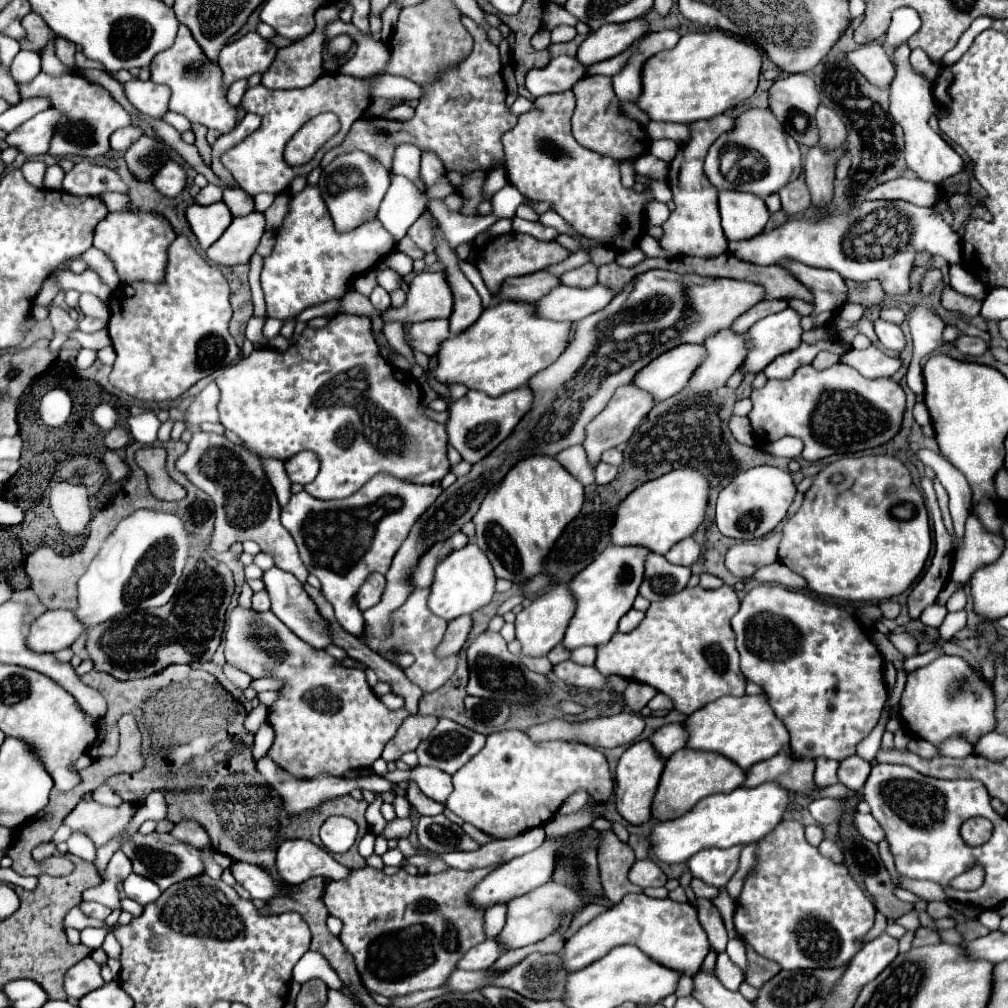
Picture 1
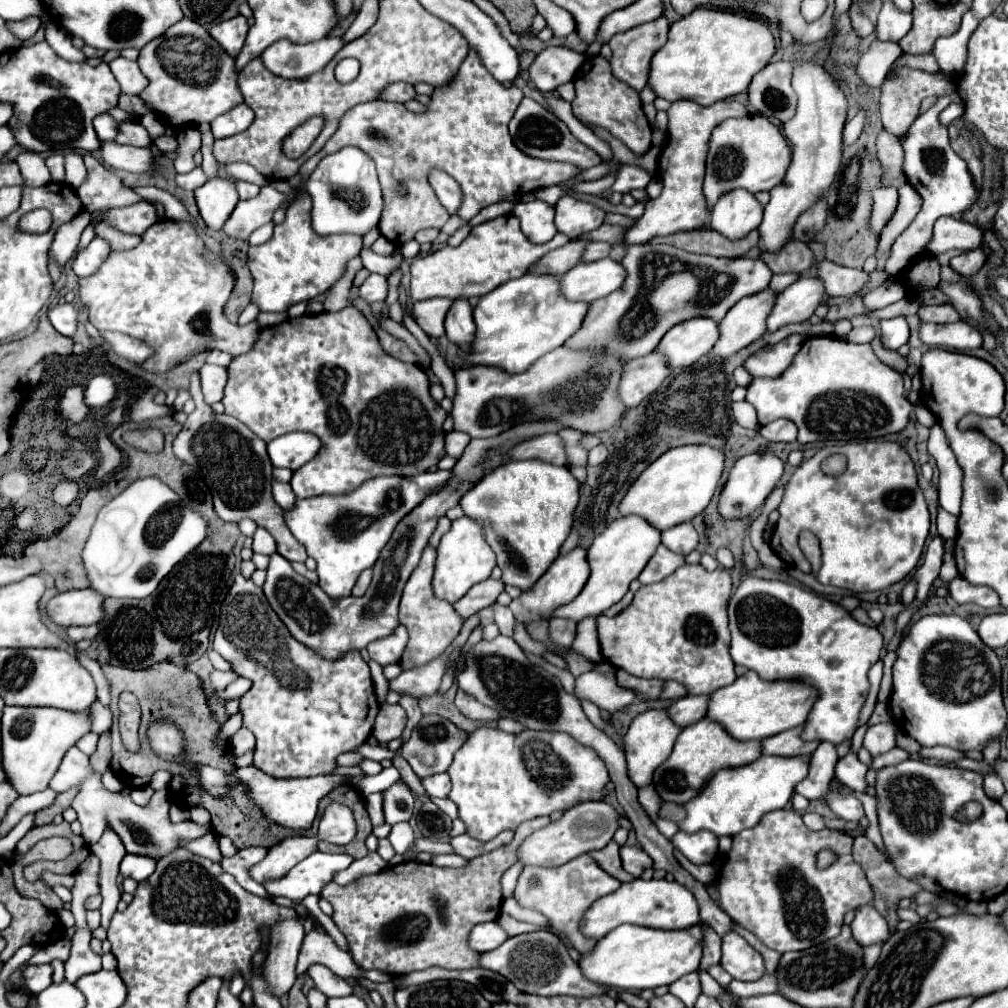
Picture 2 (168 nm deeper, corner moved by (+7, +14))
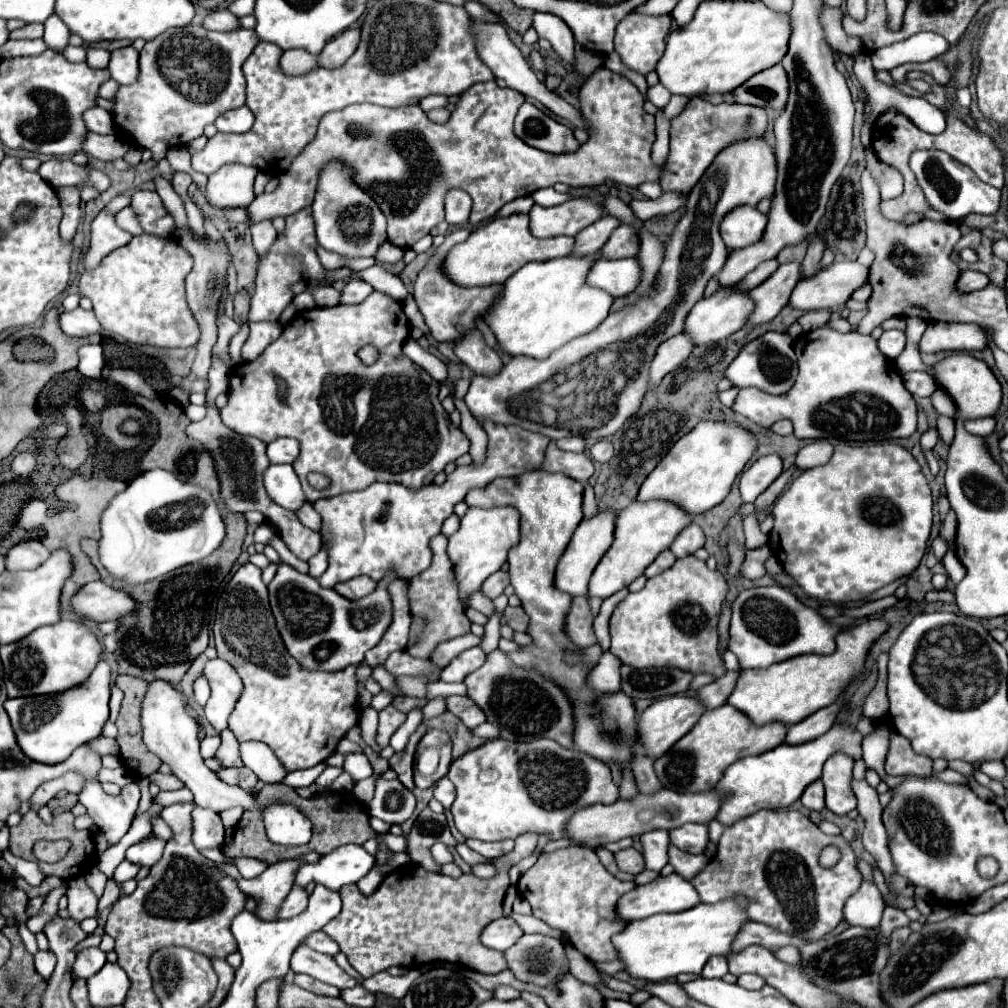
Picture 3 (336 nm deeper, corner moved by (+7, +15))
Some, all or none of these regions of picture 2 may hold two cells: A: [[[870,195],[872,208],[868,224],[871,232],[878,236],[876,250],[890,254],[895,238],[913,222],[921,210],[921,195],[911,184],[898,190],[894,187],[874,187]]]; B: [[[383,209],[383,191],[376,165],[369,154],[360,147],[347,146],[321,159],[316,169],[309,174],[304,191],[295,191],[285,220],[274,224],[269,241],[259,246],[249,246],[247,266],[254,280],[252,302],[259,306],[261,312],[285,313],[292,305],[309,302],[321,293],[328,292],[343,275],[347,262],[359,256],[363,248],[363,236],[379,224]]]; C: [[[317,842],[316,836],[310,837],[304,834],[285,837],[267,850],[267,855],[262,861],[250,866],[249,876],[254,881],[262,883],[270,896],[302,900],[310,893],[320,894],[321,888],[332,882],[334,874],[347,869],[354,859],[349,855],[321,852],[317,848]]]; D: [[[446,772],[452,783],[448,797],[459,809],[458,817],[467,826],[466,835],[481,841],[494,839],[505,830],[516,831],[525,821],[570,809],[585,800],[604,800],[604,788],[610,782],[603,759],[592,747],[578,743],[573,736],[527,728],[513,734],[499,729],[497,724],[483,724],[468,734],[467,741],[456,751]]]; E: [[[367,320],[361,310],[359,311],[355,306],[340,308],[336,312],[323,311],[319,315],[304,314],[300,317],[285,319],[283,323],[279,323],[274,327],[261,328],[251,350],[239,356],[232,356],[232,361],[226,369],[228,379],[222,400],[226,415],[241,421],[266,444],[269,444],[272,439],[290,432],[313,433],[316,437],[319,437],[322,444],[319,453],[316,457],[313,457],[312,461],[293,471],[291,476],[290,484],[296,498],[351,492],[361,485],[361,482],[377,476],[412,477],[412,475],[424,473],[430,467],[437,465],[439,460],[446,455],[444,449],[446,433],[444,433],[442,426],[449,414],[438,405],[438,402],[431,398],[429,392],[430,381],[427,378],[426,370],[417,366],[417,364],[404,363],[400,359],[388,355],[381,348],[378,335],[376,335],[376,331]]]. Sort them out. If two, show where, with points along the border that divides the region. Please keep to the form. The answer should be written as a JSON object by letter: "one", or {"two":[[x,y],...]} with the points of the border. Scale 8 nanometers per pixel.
{"A":{"two":[[898,190],[899,200],[896,210],[883,227],[879,236]]},"B":{"two":[[304,190],[311,201],[312,228],[319,234],[352,232],[359,233],[362,236]]},"C":{"two":[[318,850],[314,850],[297,862],[283,876],[264,879],[261,882]]},"D":"one","E":"one"}

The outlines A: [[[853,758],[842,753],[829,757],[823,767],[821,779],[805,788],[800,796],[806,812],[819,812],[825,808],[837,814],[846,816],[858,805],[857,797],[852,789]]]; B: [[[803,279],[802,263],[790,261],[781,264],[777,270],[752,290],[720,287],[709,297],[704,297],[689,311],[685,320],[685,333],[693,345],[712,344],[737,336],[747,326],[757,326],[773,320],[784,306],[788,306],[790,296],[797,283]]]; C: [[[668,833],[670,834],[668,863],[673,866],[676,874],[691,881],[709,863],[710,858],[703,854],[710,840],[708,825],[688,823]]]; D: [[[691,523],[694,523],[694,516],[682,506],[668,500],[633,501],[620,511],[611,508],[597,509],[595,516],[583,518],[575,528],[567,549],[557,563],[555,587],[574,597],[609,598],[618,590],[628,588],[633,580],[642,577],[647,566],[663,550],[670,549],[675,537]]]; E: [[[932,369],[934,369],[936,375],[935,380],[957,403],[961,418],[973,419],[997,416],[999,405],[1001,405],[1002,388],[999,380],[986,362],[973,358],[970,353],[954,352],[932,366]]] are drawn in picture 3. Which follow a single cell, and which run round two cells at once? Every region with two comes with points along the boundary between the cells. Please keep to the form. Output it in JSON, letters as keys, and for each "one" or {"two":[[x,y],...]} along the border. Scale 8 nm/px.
{"A":{"two":[[821,779],[820,782],[823,786],[826,807]]},"B":{"two":[[750,290],[748,293],[755,304],[748,316],[748,325]]},"C":{"two":[[670,844],[672,843],[689,853],[702,854]]},"D":{"two":[[618,511],[615,518],[612,544],[604,552],[589,576],[587,583],[588,596]]},"E":"one"}

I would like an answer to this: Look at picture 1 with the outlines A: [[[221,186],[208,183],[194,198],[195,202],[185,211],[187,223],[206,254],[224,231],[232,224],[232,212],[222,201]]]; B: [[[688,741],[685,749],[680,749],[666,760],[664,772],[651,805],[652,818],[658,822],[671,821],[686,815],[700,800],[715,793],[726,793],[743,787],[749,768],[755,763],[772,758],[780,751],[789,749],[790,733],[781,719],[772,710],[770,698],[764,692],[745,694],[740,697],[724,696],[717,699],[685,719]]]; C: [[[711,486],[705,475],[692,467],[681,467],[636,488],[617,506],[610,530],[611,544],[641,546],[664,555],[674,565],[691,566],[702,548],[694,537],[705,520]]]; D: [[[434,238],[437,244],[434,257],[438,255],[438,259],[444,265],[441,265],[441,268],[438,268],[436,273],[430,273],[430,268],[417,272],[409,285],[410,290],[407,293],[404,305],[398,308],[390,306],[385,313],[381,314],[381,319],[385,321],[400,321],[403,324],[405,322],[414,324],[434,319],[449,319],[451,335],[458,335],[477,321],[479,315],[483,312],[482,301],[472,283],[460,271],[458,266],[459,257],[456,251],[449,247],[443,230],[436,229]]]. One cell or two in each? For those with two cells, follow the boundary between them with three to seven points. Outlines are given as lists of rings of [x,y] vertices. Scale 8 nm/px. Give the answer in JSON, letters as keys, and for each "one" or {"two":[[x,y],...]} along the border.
{"A":{"two":[[221,201],[204,205],[195,202]]},"B":{"two":[[686,747],[720,752],[747,770]]},"C":{"two":[[693,536],[688,536],[676,542],[664,555]]},"D":{"two":[[441,267],[446,274],[453,297],[453,306],[449,318]]}}

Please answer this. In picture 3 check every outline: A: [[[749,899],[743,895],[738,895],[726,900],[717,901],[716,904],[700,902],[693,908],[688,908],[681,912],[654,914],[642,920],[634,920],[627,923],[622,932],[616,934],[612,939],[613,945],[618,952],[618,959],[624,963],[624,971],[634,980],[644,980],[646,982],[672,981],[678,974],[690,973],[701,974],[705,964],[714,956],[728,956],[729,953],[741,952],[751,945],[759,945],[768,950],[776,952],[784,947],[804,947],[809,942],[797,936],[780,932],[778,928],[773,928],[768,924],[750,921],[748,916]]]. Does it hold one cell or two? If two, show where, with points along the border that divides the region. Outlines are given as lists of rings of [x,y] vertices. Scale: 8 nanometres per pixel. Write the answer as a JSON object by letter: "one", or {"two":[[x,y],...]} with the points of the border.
{"A":{"two":[[749,921],[736,934],[731,944],[732,952]]}}

